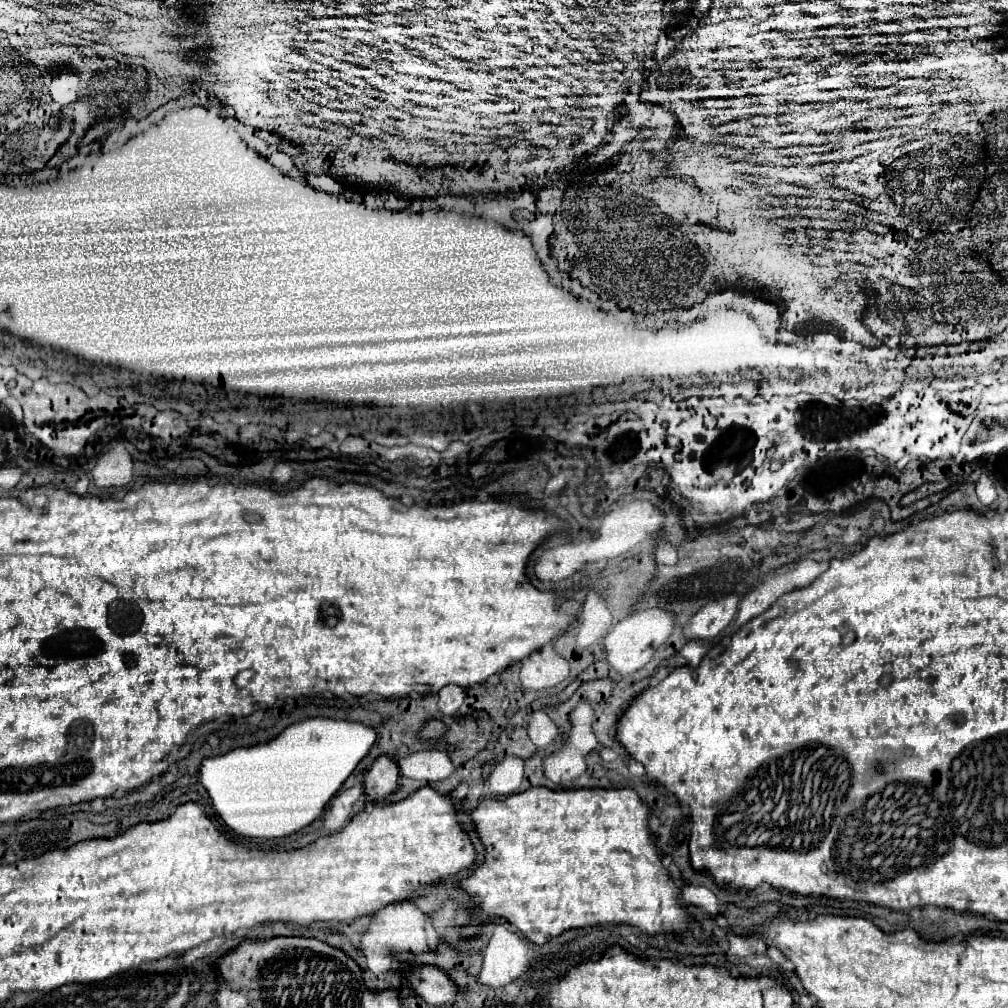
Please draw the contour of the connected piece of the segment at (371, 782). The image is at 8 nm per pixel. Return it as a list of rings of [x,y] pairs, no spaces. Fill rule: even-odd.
[[[379,756],[363,780],[363,792],[369,800],[387,798],[397,790],[399,768],[393,758]]]

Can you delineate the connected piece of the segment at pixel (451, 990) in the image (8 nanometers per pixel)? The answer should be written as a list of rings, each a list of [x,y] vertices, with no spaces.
[[[435,966],[413,968],[407,974],[411,990],[421,996],[431,1006],[453,1006],[457,1002],[459,988],[457,984]]]

